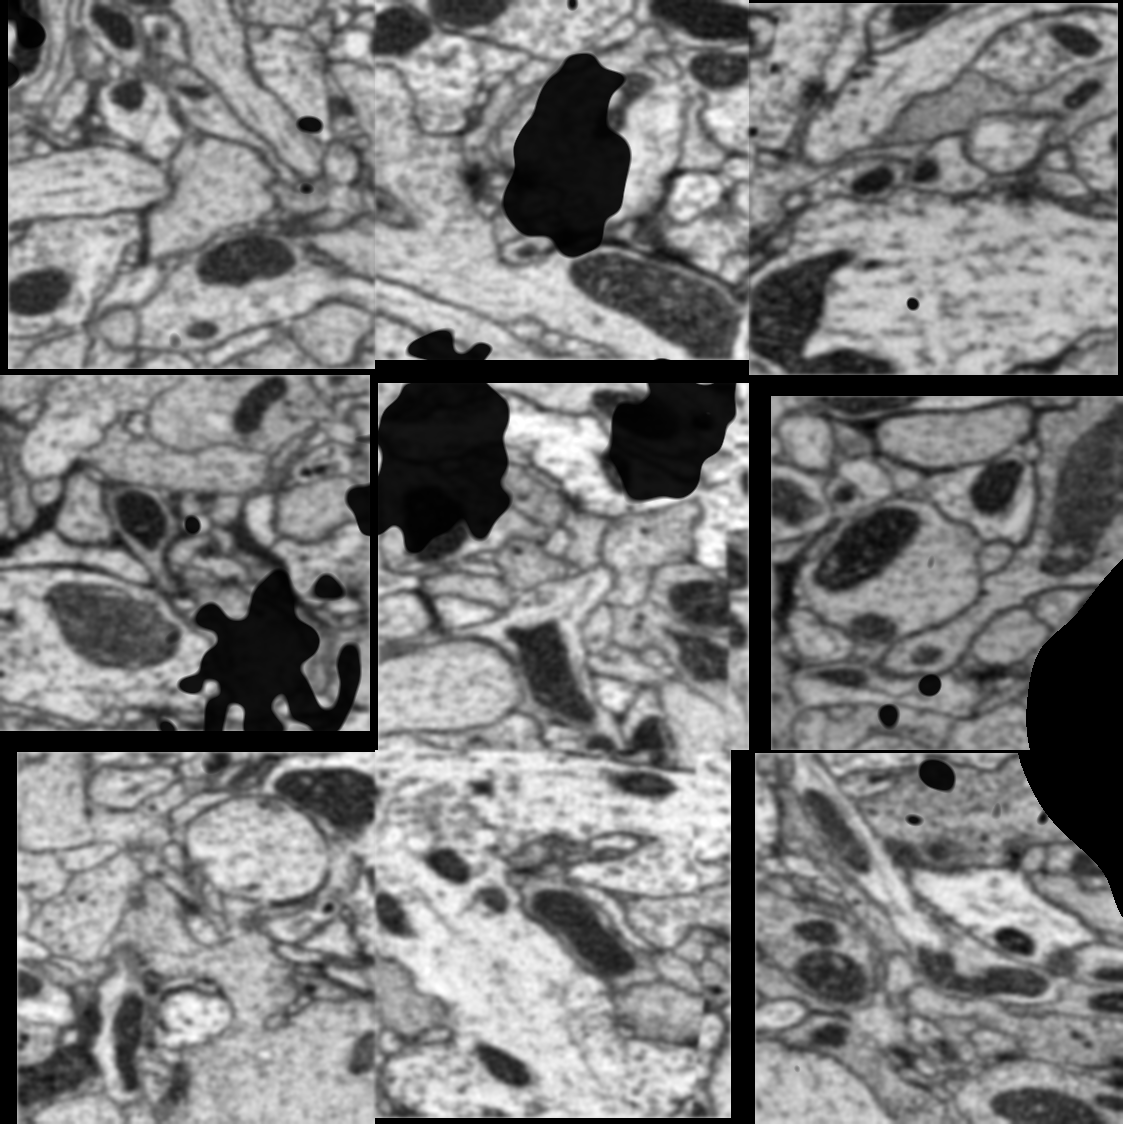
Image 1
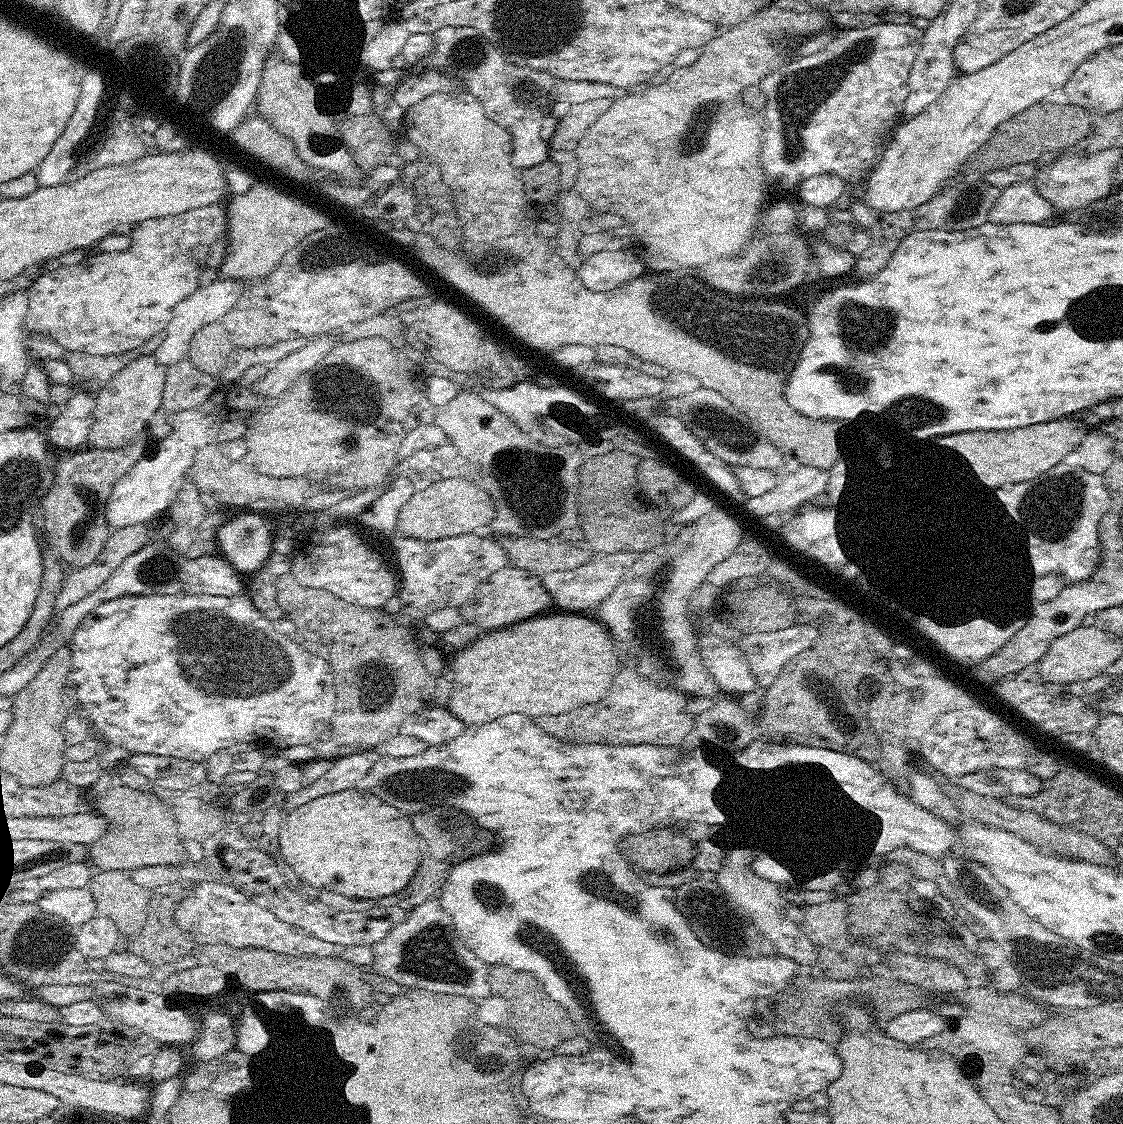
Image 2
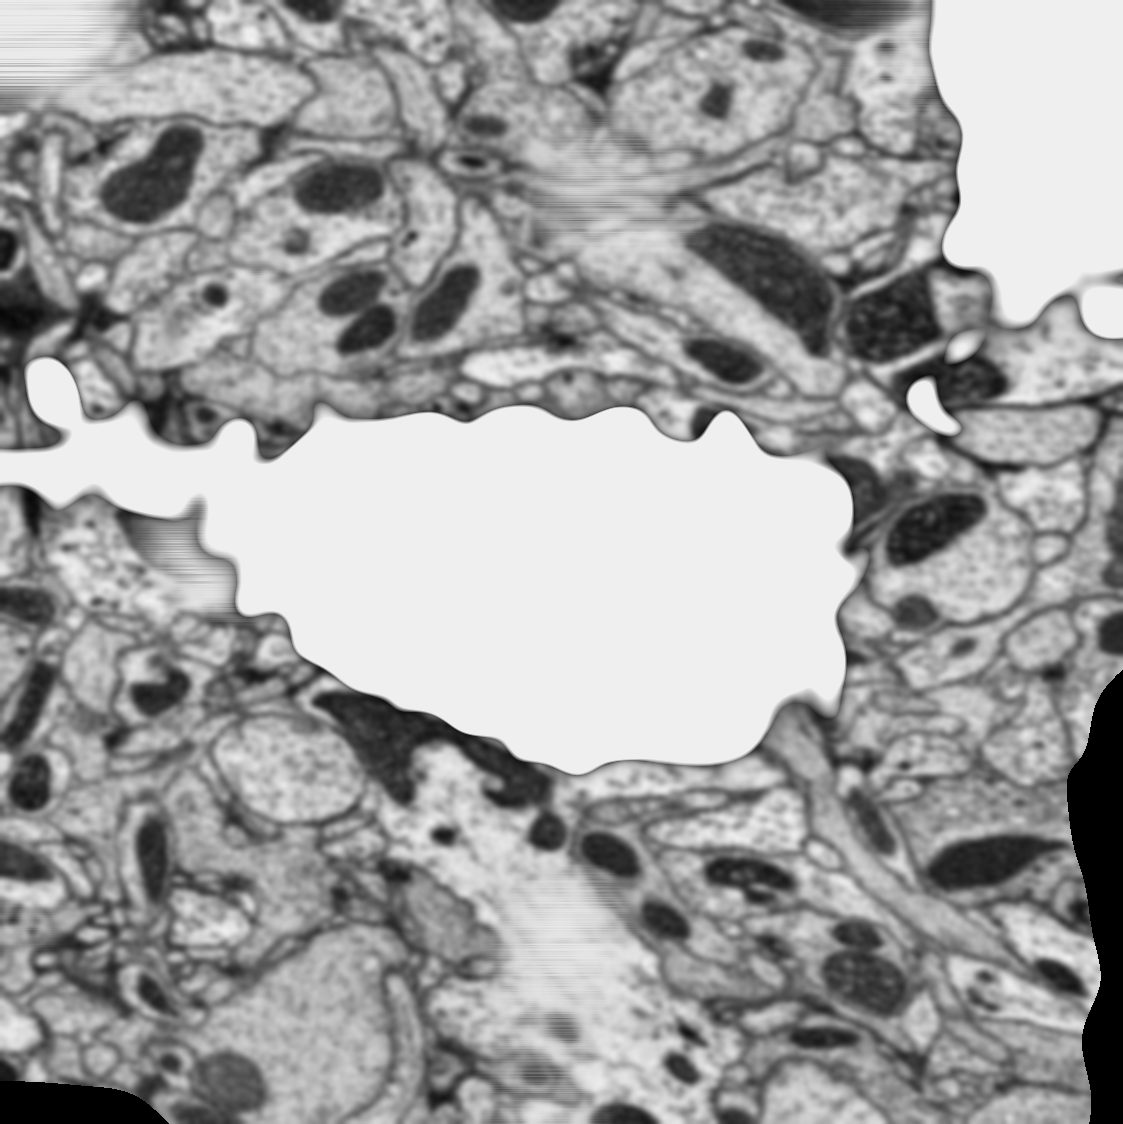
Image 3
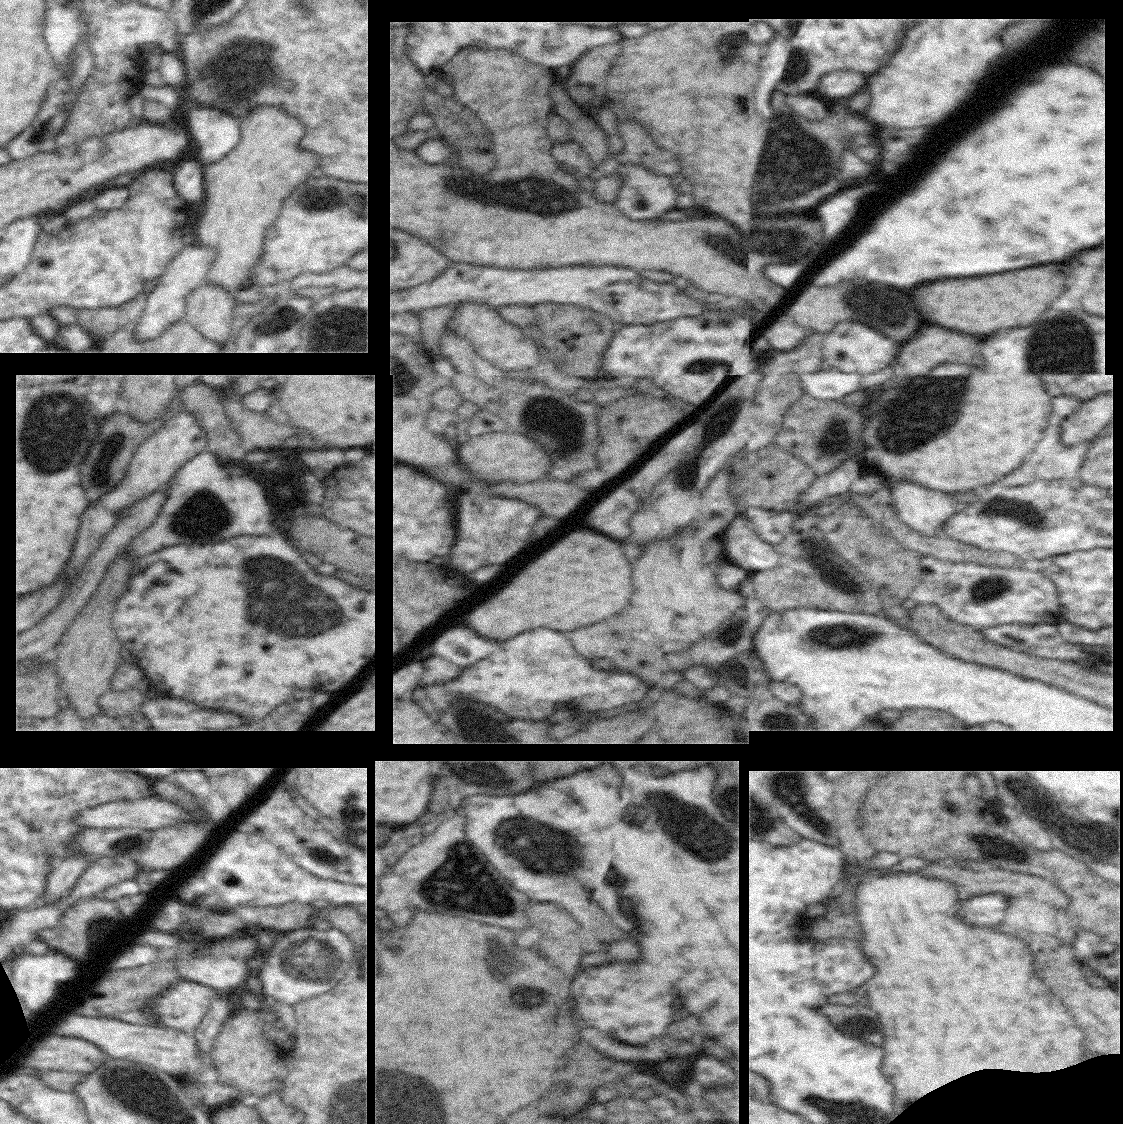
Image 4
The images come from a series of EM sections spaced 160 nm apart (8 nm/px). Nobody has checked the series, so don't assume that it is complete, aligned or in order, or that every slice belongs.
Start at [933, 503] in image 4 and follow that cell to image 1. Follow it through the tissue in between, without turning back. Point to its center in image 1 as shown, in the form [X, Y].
[817, 644]

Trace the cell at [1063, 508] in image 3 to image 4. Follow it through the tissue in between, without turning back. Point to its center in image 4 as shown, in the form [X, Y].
[1067, 372]

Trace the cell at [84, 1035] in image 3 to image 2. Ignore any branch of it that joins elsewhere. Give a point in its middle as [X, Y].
[204, 1123]

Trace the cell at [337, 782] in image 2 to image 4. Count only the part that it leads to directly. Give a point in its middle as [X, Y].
[403, 680]

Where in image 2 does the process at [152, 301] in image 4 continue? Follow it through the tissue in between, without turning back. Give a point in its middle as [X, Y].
[209, 304]

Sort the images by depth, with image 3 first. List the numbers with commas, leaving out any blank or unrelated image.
3, 1, 2, 4

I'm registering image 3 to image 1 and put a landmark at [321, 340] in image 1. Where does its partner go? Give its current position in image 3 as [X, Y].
[409, 270]

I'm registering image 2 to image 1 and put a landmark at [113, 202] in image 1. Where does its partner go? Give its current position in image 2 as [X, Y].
[210, 198]

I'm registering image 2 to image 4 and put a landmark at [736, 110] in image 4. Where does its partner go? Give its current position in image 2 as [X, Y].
[702, 178]

